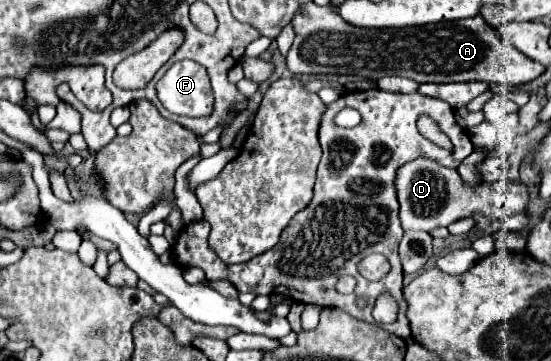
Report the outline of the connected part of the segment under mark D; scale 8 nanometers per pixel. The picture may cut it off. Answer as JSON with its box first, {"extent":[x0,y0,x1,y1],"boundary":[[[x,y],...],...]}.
{"extent":[396,160,528,232],"boundary":[[[414,160],[412,164],[404,164],[398,172],[396,180],[398,202],[400,202],[400,220],[404,230],[424,230],[432,232],[434,228],[446,228],[456,220],[482,214],[486,218],[508,220],[514,214],[522,214],[528,206],[528,186],[520,180],[502,180],[494,184],[478,184],[466,186],[456,170],[444,168],[434,160]]]}

